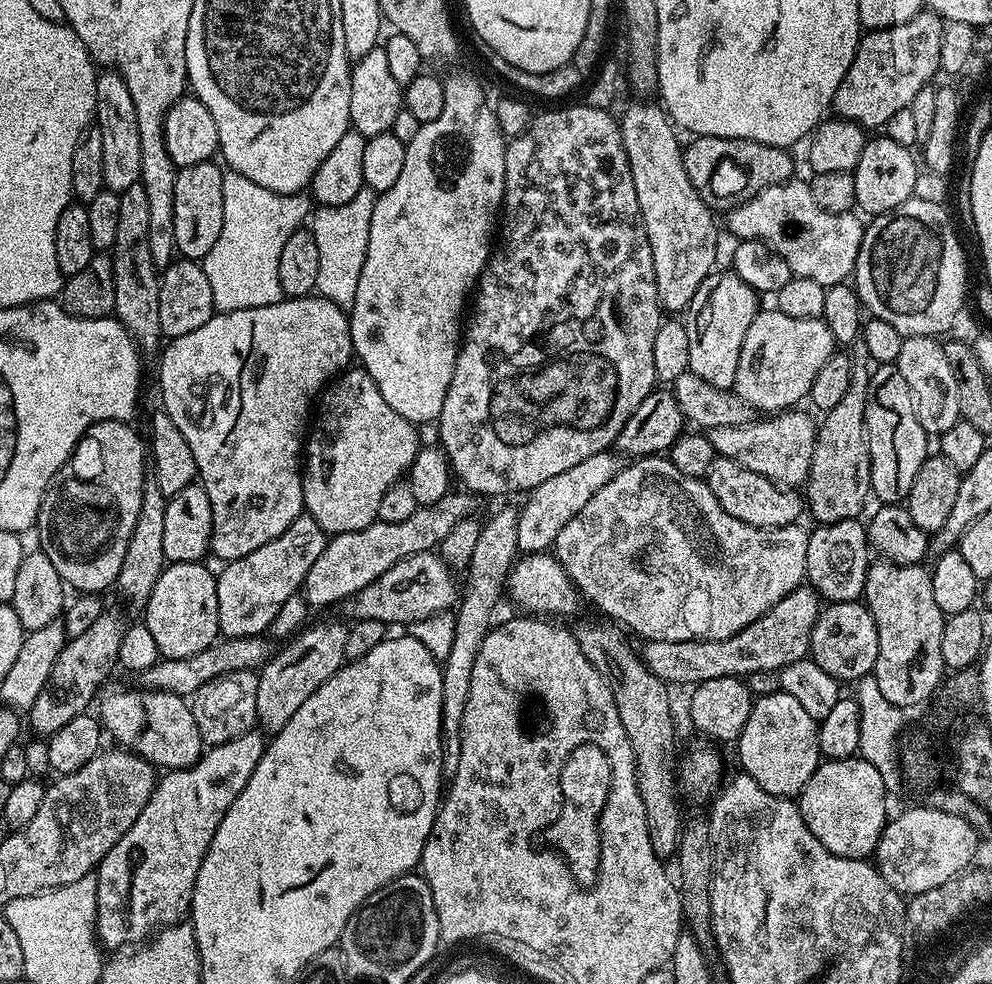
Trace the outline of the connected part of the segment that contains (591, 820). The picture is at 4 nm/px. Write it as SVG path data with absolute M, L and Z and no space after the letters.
M580 744L568 753L560 771L560 793L564 803L560 805L558 818L544 829L543 839L548 839L547 847L556 852L566 862L572 877L581 886L591 886L600 877L600 815L604 803L608 801L608 788L612 785L612 771L606 754L593 744Z

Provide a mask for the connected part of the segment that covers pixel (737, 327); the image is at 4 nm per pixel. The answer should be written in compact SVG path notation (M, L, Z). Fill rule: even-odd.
M731 270L713 271L702 286L698 286L698 294L689 302L687 315L696 316L696 320L687 321L690 334L690 362L688 371L698 374L702 382L710 382L710 386L735 389L738 358L742 354L742 342L746 342L746 330L750 330L750 322L762 310L761 297L738 274Z

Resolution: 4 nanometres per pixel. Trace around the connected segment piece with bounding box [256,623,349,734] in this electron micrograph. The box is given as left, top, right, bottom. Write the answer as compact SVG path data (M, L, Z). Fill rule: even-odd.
M316 624L305 627L299 634L291 637L284 648L275 653L258 672L257 716L259 727L265 733L275 734L298 714L298 706L322 686L333 674L344 667L346 661L346 634L349 625Z

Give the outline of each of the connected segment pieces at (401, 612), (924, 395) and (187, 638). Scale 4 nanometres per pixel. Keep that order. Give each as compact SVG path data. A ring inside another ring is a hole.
M435 551L414 554L410 558L402 558L402 562L390 566L390 570L382 574L382 578L370 582L370 586L366 586L356 596L343 601L342 609L344 608L346 615L352 616L353 621L377 620L389 626L395 626L395 624L407 626L422 618L430 618L439 612L447 612L457 603L458 586L456 590L456 580L452 576L455 576L453 569L449 568L444 557Z
M905 336L895 365L902 370L906 386L910 386L914 414L918 414L918 422L924 432L939 434L959 422L958 378L954 378L954 370L950 370L950 358L946 358L943 343L937 337Z
M204 562L169 563L158 582L154 582L154 590L142 609L142 623L150 630L165 660L190 658L217 643L220 636L217 573L206 565Z

